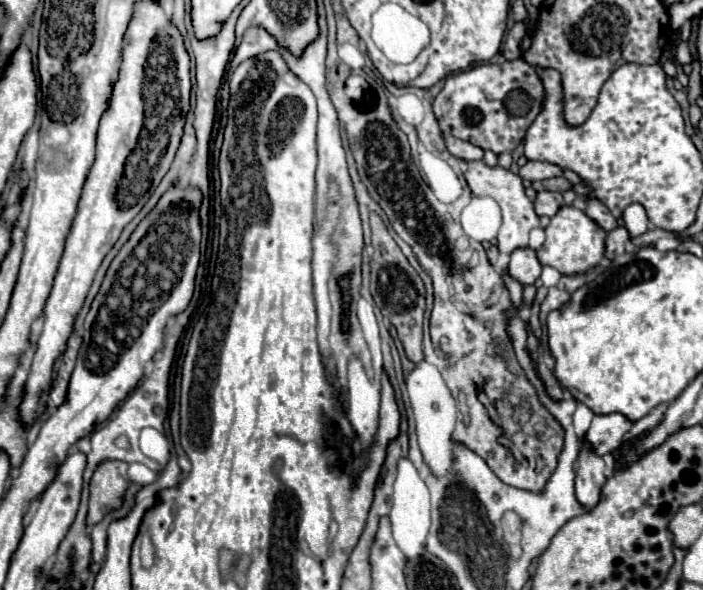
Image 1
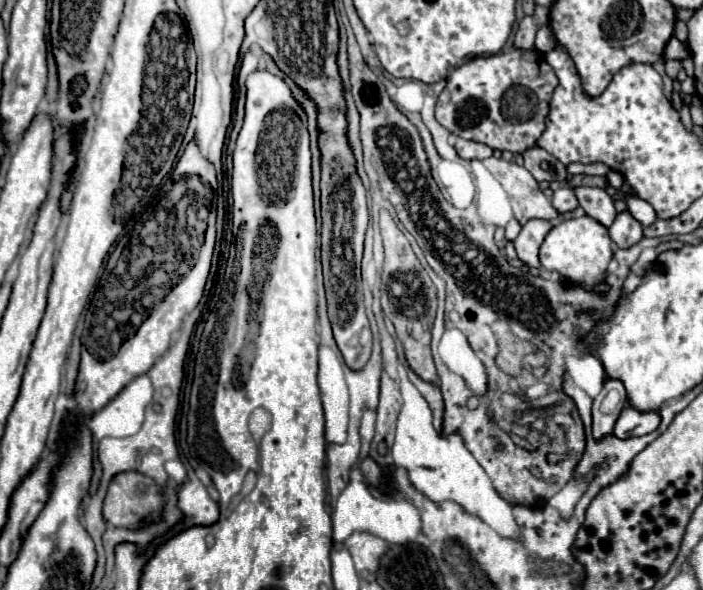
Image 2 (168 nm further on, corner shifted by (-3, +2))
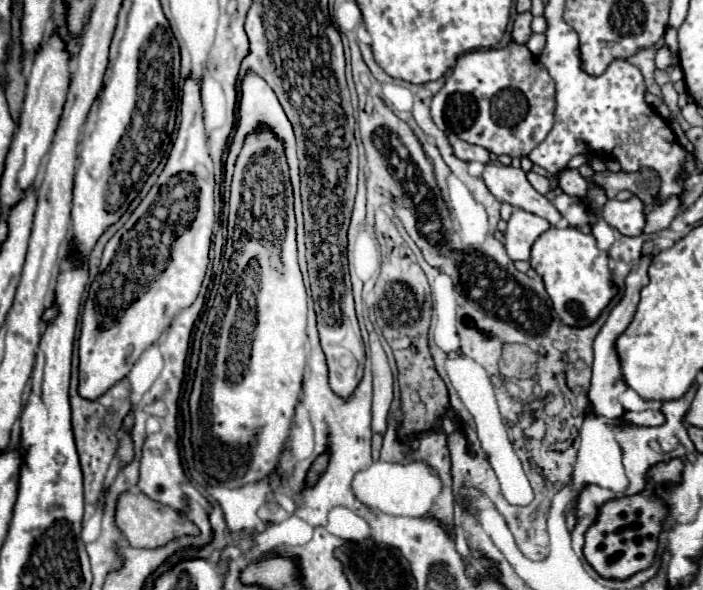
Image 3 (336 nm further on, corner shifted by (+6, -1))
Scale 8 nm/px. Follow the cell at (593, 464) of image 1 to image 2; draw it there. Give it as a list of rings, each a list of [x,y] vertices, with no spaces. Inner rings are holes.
[[[605,377],[601,393],[593,399],[593,435],[599,439],[611,433],[623,407],[629,405],[627,391],[619,379]]]

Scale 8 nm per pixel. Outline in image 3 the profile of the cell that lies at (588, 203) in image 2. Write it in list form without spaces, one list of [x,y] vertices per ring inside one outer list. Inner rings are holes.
[[[564,170],[558,178],[558,186],[568,194],[588,202],[588,182],[578,174],[578,170]]]

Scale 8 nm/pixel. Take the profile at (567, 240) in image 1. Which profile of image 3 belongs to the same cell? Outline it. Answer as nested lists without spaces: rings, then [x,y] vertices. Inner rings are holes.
[[[568,226],[564,230],[546,230],[532,246],[530,266],[542,276],[556,314],[568,326],[580,328],[592,324],[616,294],[616,288],[610,280],[608,254],[598,250],[596,238],[590,232],[576,226]]]

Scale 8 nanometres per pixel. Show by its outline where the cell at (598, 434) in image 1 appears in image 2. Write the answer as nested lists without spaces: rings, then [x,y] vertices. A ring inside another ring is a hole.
[[[625,407],[621,411],[621,417],[617,419],[615,425],[615,435],[625,439],[625,437],[639,437],[655,431],[661,423],[659,411],[639,411],[635,407]]]

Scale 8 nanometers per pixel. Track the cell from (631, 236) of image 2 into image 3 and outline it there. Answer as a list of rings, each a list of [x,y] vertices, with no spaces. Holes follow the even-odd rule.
[[[632,196],[626,202],[608,200],[602,206],[602,218],[612,224],[622,236],[638,236],[644,230],[644,204]]]

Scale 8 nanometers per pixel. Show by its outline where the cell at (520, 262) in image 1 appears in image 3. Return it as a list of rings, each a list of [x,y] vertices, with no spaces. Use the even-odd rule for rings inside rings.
[[[514,208],[504,234],[504,246],[512,260],[530,260],[530,248],[534,240],[550,228],[548,220]]]

